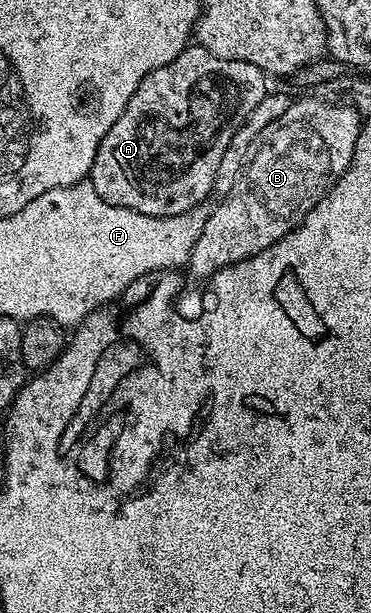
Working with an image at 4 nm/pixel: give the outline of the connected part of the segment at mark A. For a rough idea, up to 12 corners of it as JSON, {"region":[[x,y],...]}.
{"region":[[185,47],[110,125],[91,185],[174,217],[213,194],[269,94],[258,65]]}

